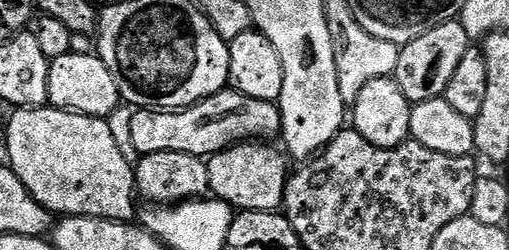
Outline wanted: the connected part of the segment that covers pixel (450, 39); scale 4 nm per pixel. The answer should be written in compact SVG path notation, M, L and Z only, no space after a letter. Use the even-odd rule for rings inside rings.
M459 20L437 24L437 28L429 28L429 32L417 36L417 40L406 42L399 51L393 77L401 92L405 92L407 101L414 104L443 97L449 80L453 80L453 72L457 72L457 64L461 64L461 56L472 46L473 40Z

